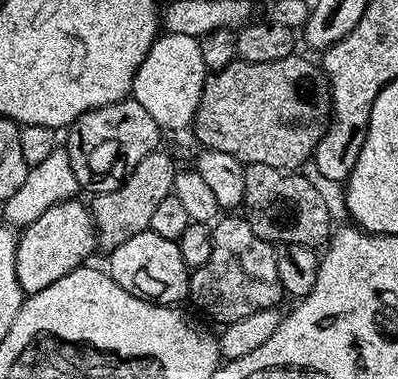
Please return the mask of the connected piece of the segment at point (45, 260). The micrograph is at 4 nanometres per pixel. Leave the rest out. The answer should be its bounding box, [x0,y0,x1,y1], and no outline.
[17,199,97,295]

